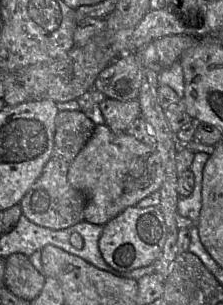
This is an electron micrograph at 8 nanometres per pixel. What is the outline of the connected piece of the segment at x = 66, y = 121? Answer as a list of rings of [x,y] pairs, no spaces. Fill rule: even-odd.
[[[81,110],[59,111],[55,119],[54,146],[51,157],[40,177],[20,202],[22,214],[31,222],[49,229],[62,230],[84,221],[86,195],[70,185],[67,173],[72,161],[91,138],[95,126],[96,124]]]

